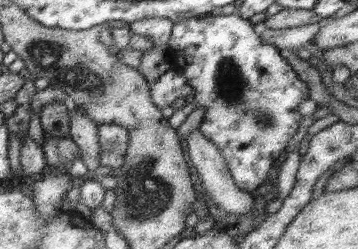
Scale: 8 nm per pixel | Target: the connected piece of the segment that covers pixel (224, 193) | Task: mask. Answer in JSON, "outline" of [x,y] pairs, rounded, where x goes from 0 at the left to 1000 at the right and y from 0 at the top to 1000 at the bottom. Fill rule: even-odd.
{"outline":[[[553,518],[536,522],[522,542],[520,570],[525,574],[520,594],[525,594],[534,659],[547,675],[559,727],[564,727],[564,751],[581,779],[584,803],[589,803],[587,811],[598,811],[615,839],[659,867],[704,847],[704,815],[709,815],[704,779],[673,763],[656,739],[617,606],[587,562],[575,558],[575,546],[567,546]]]}

